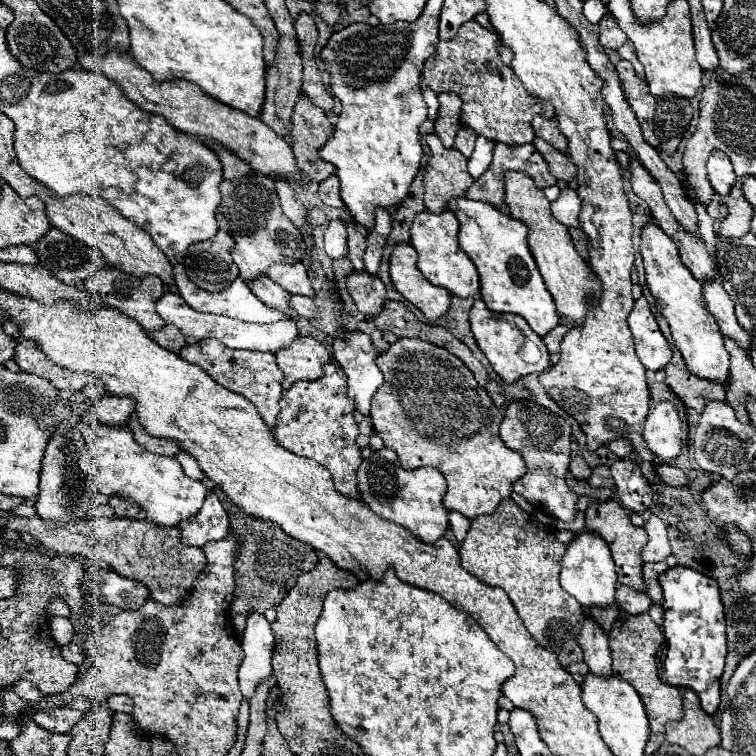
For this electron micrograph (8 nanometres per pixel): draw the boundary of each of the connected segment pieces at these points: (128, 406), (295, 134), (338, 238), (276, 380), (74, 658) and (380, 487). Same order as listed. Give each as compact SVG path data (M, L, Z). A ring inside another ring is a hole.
M105 394L91 404L91 412L101 426L125 426L133 414L133 398L115 398Z
M303 92L299 94L299 100L293 108L289 128L289 142L293 146L293 154L299 168L313 182L323 182L325 178L329 178L335 172L335 166L323 162L317 156L317 150L331 136L333 126L329 124L325 112L315 106Z
M333 218L327 222L325 252L331 258L343 258L347 254L347 224L341 218Z
M199 340L195 344L183 346L179 352L185 360L201 366L209 376L213 376L221 386L233 390L235 394L245 396L265 420L267 426L275 426L275 416L279 414L279 398L281 398L281 382L283 372L275 362L275 354L271 352L251 352L251 350L231 350L223 346L219 340Z
M67 644L61 648L61 656L67 660L67 662L73 662L73 664L81 664L83 662L83 652L77 644Z
M383 448L361 462L357 470L357 486L361 502L367 508L371 508L377 516L407 528L421 542L433 544L445 536L449 528L449 512L443 506L445 478L437 468L403 470L397 460L397 454L389 448Z

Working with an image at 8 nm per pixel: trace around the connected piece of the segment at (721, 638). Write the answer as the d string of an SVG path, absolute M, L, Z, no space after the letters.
M675 566L659 576L663 588L665 610L665 644L657 654L659 678L677 688L689 688L701 698L701 706L707 714L715 714L721 704L721 674L727 654L725 616L719 598L719 588L713 578L707 578L691 568Z

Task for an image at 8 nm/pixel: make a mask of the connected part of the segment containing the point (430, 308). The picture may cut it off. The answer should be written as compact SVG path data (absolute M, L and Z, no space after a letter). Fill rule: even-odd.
M397 244L389 258L389 272L395 290L415 304L431 322L449 310L451 294L439 286L433 286L417 270L417 252L411 244Z

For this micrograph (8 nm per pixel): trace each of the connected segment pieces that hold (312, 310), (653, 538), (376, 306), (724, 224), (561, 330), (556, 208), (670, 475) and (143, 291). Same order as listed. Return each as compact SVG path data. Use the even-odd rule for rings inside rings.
M291 296L291 306L295 306L297 314L301 314L307 320L319 320L319 308L317 304L307 296Z
M651 516L645 522L645 530L649 534L649 542L641 552L643 562L661 562L661 560L665 560L671 552L669 552L667 528L665 528L663 520L659 520L657 516Z
M353 272L347 276L347 290L355 300L359 312L377 316L385 304L383 282L369 272Z
M737 180L733 184L731 192L725 198L725 204L727 204L727 216L719 222L715 234L723 240L743 238L749 232L749 222L751 222L755 210L741 192L741 180Z
M557 324L557 326L543 338L545 344L547 344L547 350L549 350L549 354L551 354L551 364L557 364L557 362L559 362L559 344L561 344L563 336L567 334L567 330L569 330L569 326Z
M565 188L561 190L559 198L555 202L551 202L551 212L553 216L565 224L565 226L579 226L579 210L581 210L581 198L577 196L575 190Z
M655 464L655 474L661 482L669 484L669 486L683 486L687 484L687 476L683 474L683 470L675 468L675 466L669 466L669 464Z
M107 266L105 270L99 270L95 272L91 278L85 280L85 288L97 296L103 298L103 302L111 308L117 308L121 310L123 314L135 318L145 332L151 332L151 330L159 330L165 322L163 318L159 318L159 314L155 312L155 300L163 294L163 282L159 278L137 278L137 276L131 276L131 274L125 274L125 272L119 272L111 266Z

